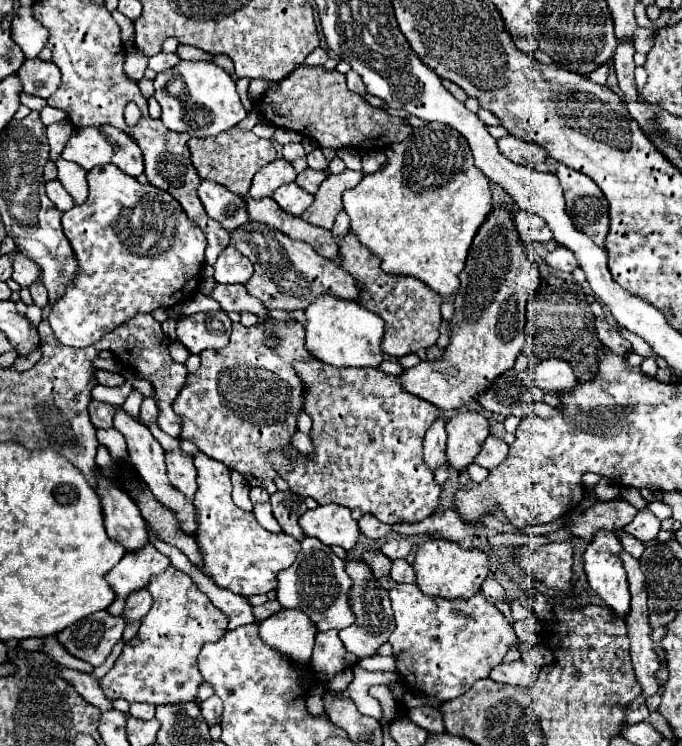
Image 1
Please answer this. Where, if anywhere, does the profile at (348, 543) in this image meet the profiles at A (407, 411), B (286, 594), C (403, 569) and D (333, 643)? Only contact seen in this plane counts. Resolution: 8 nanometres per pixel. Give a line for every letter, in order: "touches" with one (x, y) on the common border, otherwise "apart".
A: touches (342, 506)
B: touches (318, 540)
C: apart
D: apart

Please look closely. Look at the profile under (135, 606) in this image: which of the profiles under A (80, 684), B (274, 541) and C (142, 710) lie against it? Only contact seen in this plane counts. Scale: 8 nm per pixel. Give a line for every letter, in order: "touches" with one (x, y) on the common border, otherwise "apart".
A: apart
B: apart
C: apart

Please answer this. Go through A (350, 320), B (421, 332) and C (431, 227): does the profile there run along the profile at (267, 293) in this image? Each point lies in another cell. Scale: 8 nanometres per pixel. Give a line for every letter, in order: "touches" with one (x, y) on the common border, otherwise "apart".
A: touches (331, 295)
B: touches (352, 278)
C: apart

